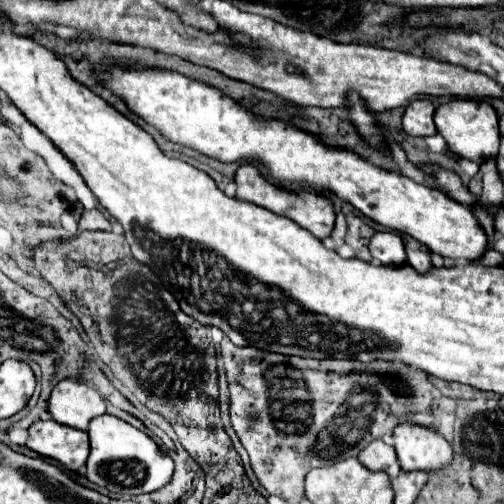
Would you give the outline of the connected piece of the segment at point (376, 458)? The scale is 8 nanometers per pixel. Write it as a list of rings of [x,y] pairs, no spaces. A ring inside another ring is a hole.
[[[373,440],[367,448],[363,448],[359,452],[359,462],[363,466],[367,466],[369,470],[383,470],[391,478],[397,478],[397,474],[401,472],[399,464],[397,464],[395,448],[385,444],[383,440]]]

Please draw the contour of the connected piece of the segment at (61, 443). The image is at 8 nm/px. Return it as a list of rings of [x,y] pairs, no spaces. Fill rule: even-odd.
[[[37,420],[29,426],[27,448],[61,462],[69,470],[79,470],[89,456],[89,436],[55,420]]]

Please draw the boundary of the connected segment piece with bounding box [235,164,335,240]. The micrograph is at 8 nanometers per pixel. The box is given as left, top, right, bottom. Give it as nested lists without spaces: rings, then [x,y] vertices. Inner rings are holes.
[[[243,164],[237,174],[235,174],[235,184],[237,184],[237,194],[235,198],[239,200],[245,200],[245,202],[251,202],[251,204],[257,204],[257,206],[263,206],[279,216],[285,216],[293,222],[297,222],[301,228],[309,230],[315,238],[323,240],[331,234],[333,226],[335,226],[335,210],[333,210],[333,204],[319,196],[319,194],[313,194],[313,192],[289,192],[289,190],[283,190],[279,186],[275,186],[273,182],[265,180],[259,170],[251,164]]]

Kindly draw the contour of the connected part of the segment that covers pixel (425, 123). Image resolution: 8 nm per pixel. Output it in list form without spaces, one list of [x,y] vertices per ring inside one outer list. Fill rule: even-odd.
[[[413,100],[403,114],[403,130],[409,136],[433,136],[437,128],[433,124],[435,106],[429,100]]]

